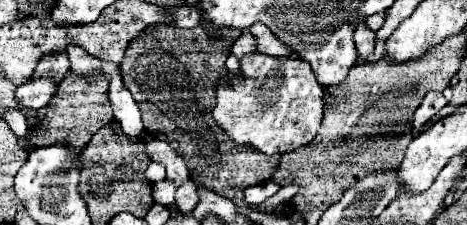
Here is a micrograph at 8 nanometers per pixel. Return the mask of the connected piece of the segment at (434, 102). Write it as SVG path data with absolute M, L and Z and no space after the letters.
M436 91L428 93L428 95L422 99L422 103L420 103L420 107L416 109L416 113L414 113L414 121L412 121L414 129L420 129L424 123L428 123L446 103L448 103L448 101L444 99L442 93L436 93Z

